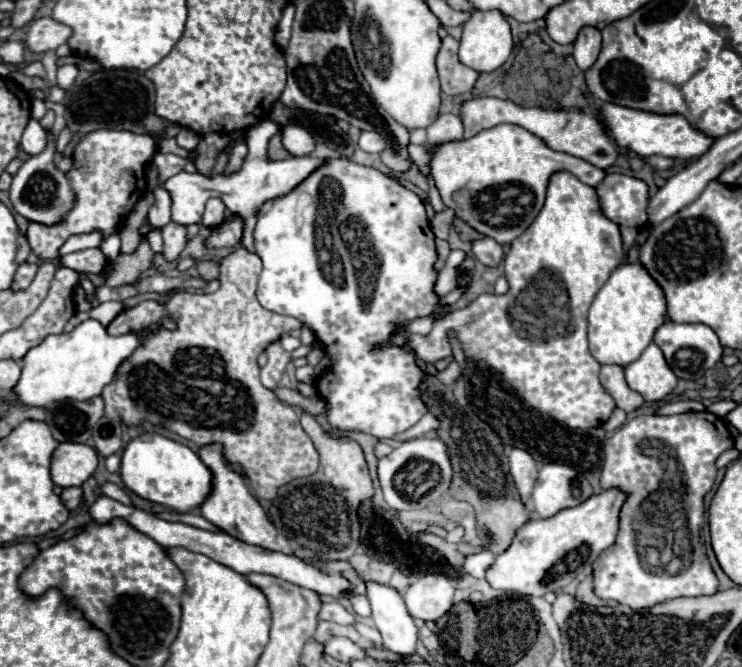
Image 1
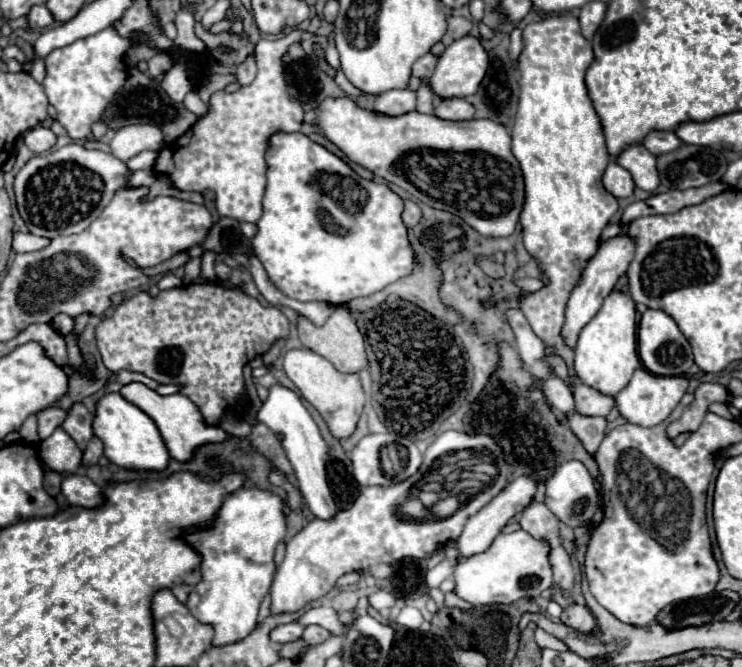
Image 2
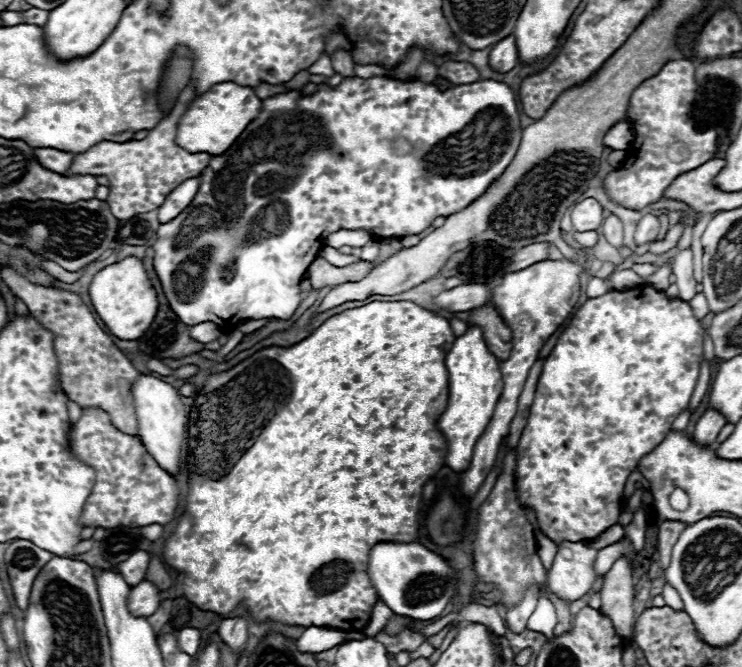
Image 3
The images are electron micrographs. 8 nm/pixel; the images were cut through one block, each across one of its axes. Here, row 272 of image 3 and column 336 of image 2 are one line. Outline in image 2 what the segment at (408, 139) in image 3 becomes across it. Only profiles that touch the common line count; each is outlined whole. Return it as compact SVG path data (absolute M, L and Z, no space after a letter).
M276 132L274 136L270 136L268 140L268 148L266 148L266 176L268 176L268 184L266 184L266 194L264 194L264 214L262 218L256 222L258 232L252 238L252 246L254 252L258 256L258 260L262 262L262 266L268 272L268 278L290 298L296 298L300 302L312 302L312 300L320 300L320 302L330 302L330 304L348 304L350 300L358 298L358 296L370 296L378 290L382 290L384 286L396 282L402 276L408 276L412 272L414 266L414 250L408 242L406 236L406 226L402 222L402 210L404 210L404 202L398 194L394 194L386 184L376 184L370 180L360 178L346 162L342 162L338 156L334 156L332 152L328 152L326 148L322 148L320 144L312 142L306 134L302 132Z

